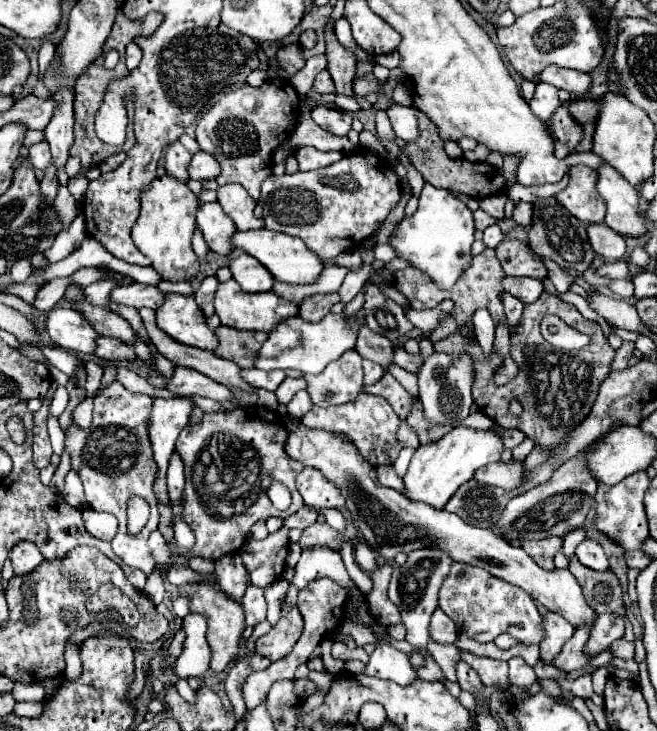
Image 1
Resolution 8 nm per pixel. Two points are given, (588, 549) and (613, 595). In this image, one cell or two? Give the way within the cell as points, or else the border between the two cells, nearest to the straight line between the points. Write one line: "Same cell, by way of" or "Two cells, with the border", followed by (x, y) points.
Two cells, with the border (574, 555), (579, 559), (579, 562), (581, 562), (583, 566), (586, 566), (587, 568), (592, 568), (593, 570), (606, 571)

